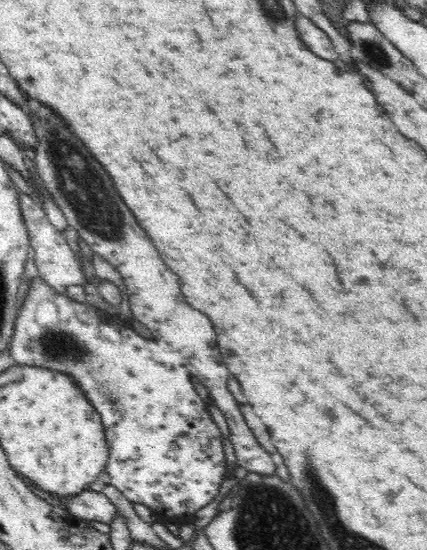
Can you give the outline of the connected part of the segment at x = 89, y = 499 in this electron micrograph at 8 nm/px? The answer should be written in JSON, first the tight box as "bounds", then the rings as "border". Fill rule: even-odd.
{"bounds":[47,491,117,524],"border":[[[101,491],[82,492],[77,496],[60,498],[47,496],[47,500],[60,506],[61,511],[72,513],[77,519],[109,524],[117,515],[116,506]]]}

